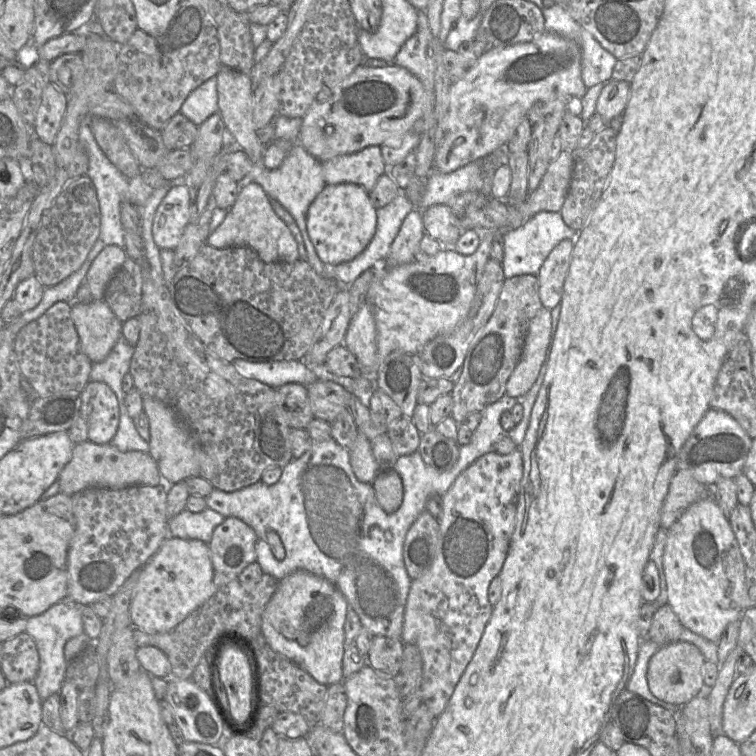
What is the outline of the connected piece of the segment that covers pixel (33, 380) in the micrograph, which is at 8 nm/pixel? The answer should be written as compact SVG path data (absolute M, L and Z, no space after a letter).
M67 302L55 303L39 318L24 326L14 339L14 350L21 374L35 390L36 397L69 391L80 393L90 381L92 362L82 350L71 318L71 306Z

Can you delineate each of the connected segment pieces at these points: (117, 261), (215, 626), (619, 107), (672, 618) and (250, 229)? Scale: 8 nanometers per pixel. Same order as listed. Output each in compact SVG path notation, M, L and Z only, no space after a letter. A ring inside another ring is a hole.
M116 245L104 247L97 255L85 278L94 300L103 300L107 284L126 259L125 250Z
M214 572L215 591L213 595L199 608L199 615L190 633L179 636L174 631L166 633L146 633L134 628L133 636L137 647L154 646L162 650L171 664L173 679L191 679L195 667L207 653L213 639L224 630L233 629L250 639L261 633L262 614L279 581L268 574L263 574L256 582L241 584L237 577Z
M610 80L606 82L596 103L596 113L605 120L621 115L628 103L630 83Z
M664 604L655 612L647 639L660 646L679 641L679 636L685 627L669 604Z
M255 182L240 188L234 205L228 210L220 226L209 235L206 244L217 249L248 246L265 263L294 263L299 260L297 243L291 231L275 213L270 197L261 185Z

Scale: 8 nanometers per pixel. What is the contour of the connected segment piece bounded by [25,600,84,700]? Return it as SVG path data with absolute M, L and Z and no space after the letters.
M69 600L54 604L40 615L27 618L25 630L35 641L39 653L39 670L33 680L42 700L53 694L58 694L66 678L69 661L64 655L66 642L84 633L80 606Z

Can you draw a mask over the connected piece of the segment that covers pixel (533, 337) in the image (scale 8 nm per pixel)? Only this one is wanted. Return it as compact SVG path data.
M542 307L530 323L521 359L507 382L506 395L519 398L531 389L547 361L551 341L551 310Z

